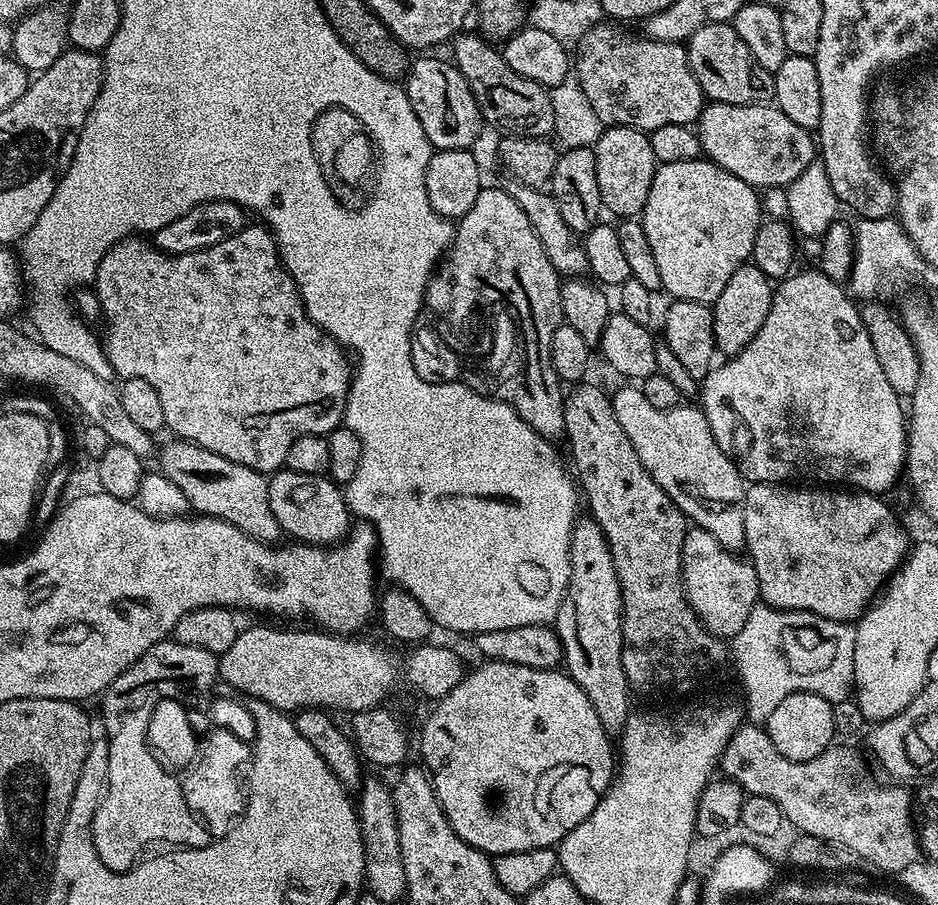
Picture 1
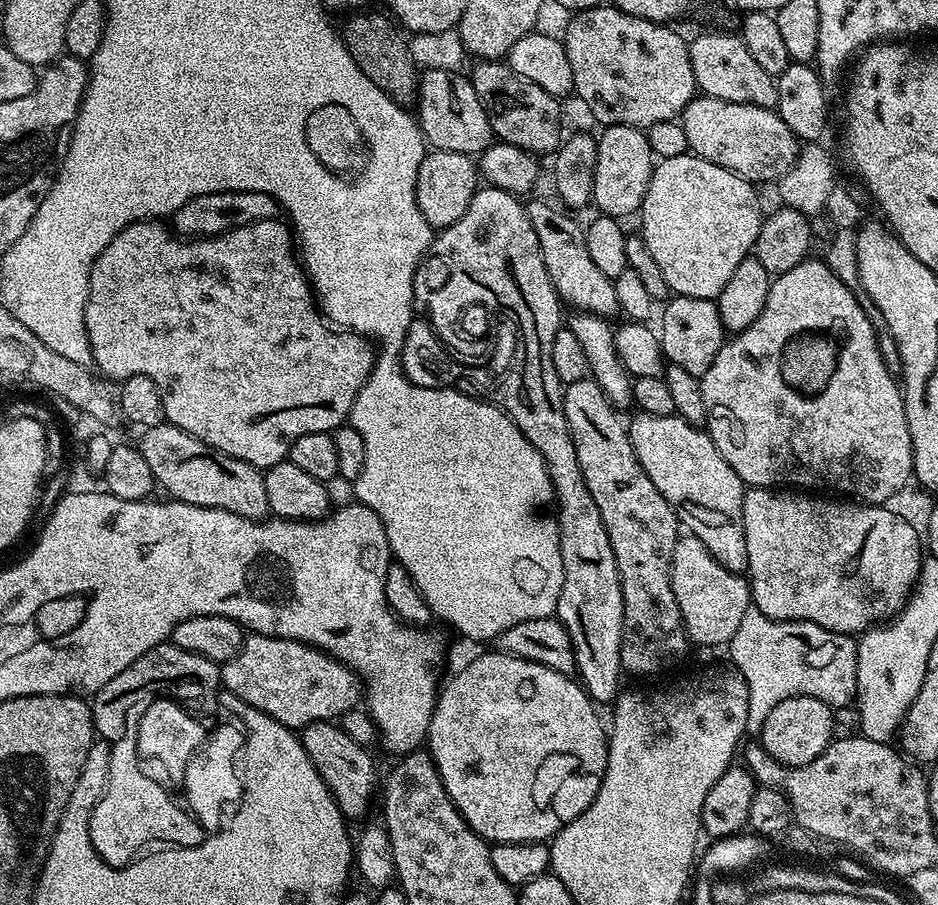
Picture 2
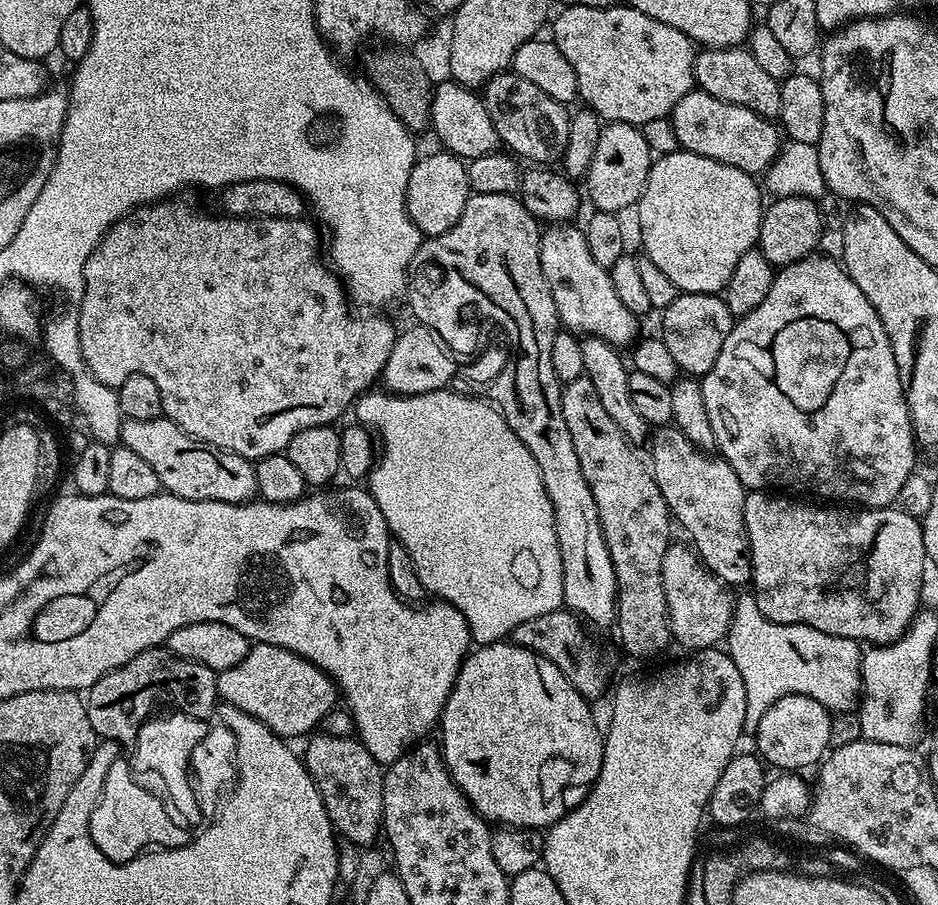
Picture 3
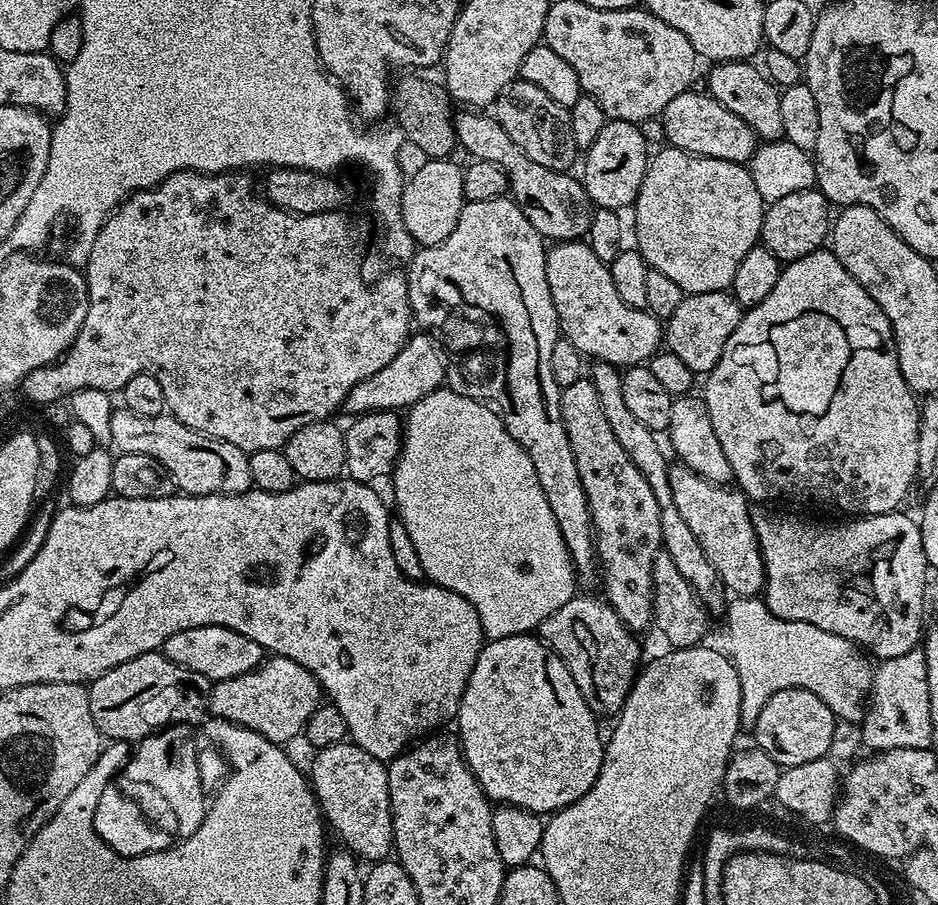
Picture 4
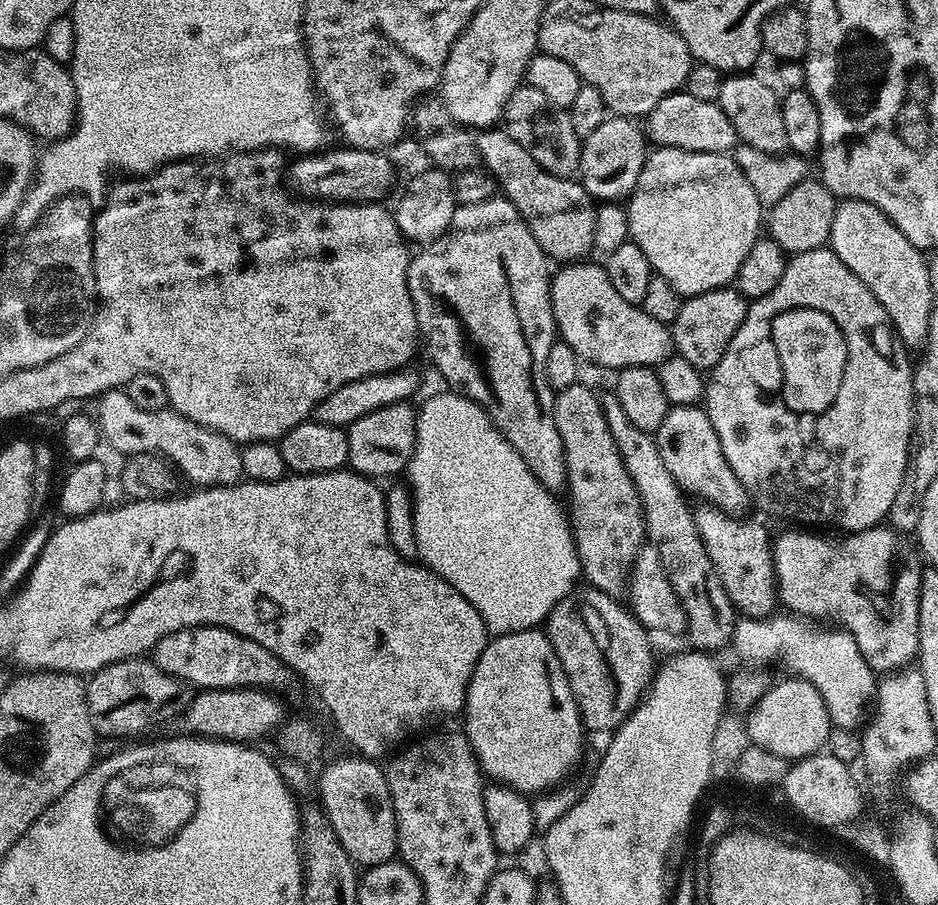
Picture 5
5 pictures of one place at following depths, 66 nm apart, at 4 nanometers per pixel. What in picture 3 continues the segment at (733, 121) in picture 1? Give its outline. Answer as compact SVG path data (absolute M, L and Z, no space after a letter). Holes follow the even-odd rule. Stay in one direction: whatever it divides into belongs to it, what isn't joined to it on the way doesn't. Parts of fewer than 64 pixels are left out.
M699 90L686 93L674 106L670 119L683 151L714 158L743 172L767 172L782 147L781 129L773 121Z

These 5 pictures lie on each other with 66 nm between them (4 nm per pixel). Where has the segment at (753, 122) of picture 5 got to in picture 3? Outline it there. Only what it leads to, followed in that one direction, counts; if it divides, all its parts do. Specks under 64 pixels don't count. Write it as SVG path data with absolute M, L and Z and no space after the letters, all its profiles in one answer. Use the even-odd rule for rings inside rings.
M747 47L739 48L704 48L696 53L695 83L699 91L710 94L722 102L730 102L734 106L742 106L746 110L754 110L754 114L775 121L780 115L782 94L781 81L770 78L758 62L754 62Z

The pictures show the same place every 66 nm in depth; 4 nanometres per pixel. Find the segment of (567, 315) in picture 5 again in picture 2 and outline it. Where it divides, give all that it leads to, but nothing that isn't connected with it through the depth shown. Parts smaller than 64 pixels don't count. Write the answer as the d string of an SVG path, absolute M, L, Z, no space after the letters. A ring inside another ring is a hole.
M544 200L527 201L526 207L530 226L534 226L534 234L538 234L538 246L544 259L546 270L550 274L550 282L557 296L565 305L573 304L573 309L582 312L593 312L596 316L612 318L617 315L616 295L612 280L594 266L590 254L586 254L584 245L584 228L576 225L559 207L551 208Z

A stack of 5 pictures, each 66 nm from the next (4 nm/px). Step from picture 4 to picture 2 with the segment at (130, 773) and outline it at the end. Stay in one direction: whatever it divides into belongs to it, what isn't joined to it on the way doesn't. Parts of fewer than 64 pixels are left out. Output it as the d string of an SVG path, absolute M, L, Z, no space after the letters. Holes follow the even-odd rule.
M163 698L149 699L147 708L139 713L139 720L140 725L137 728L135 725L134 735L136 738L136 749L140 755L140 762L143 764L145 772L149 776L155 776L165 786L172 784L179 785L184 775L184 768L205 740L206 728L203 728L196 721L199 719L193 713L189 712L184 705L177 704L175 700L166 700Z

